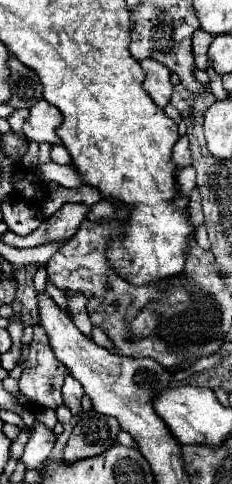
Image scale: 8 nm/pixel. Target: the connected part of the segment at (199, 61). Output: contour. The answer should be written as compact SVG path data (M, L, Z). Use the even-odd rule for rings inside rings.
M197 28L197 30L193 32L191 42L193 42L195 66L197 66L197 68L201 68L201 70L205 70L205 68L207 68L207 64L209 64L209 62L207 62L207 48L209 48L211 40L213 40L213 36L211 36L209 32L201 30L201 28Z

